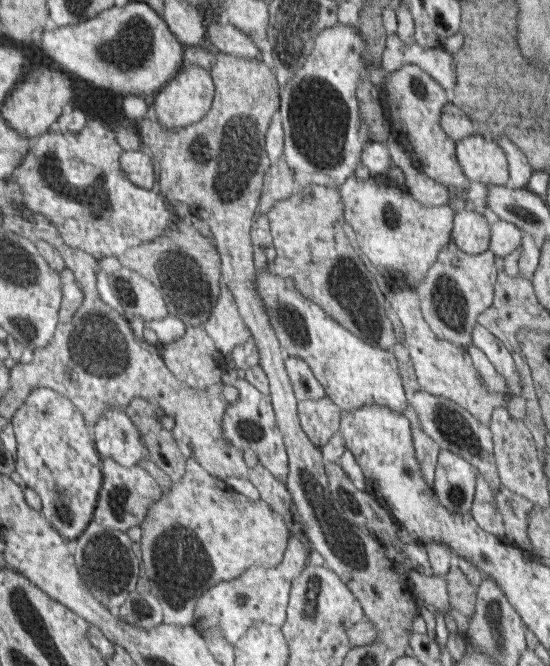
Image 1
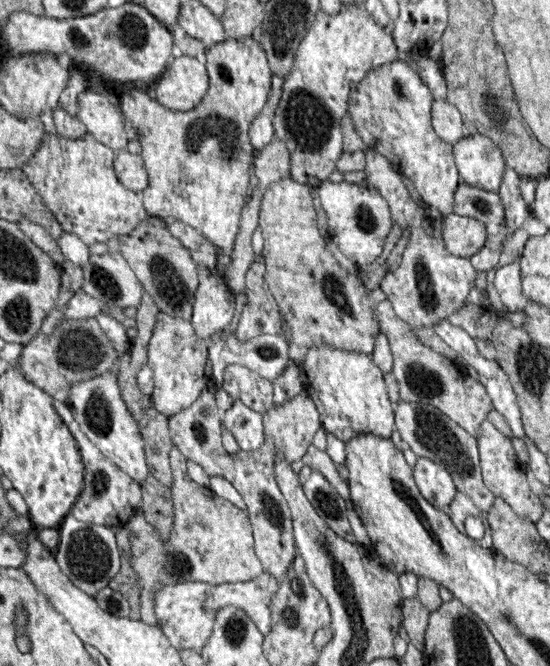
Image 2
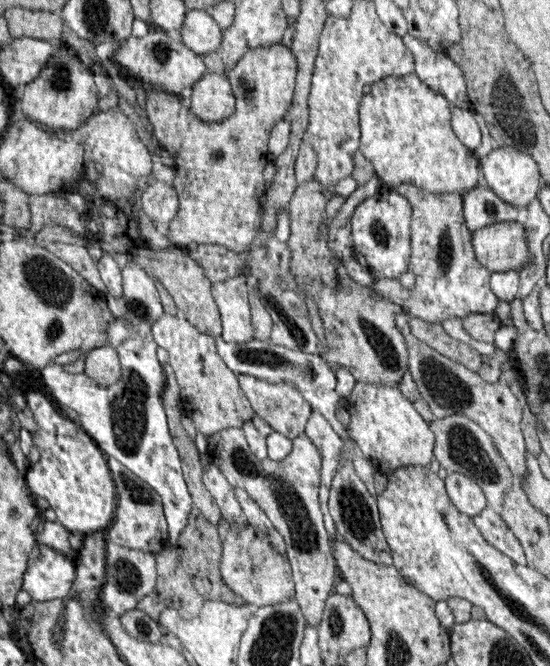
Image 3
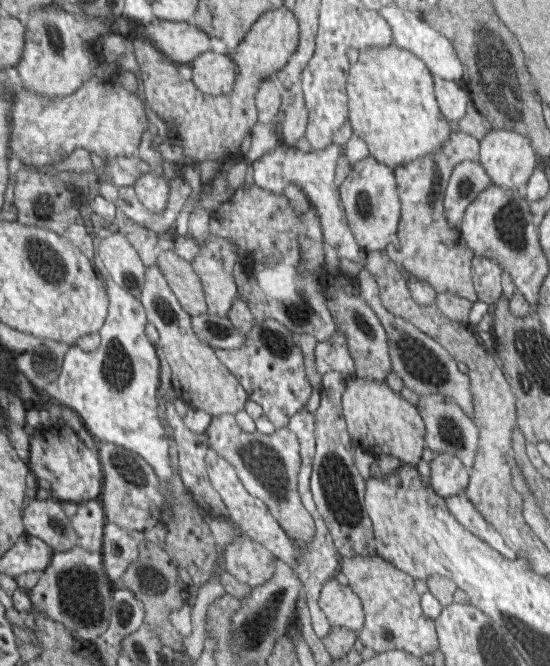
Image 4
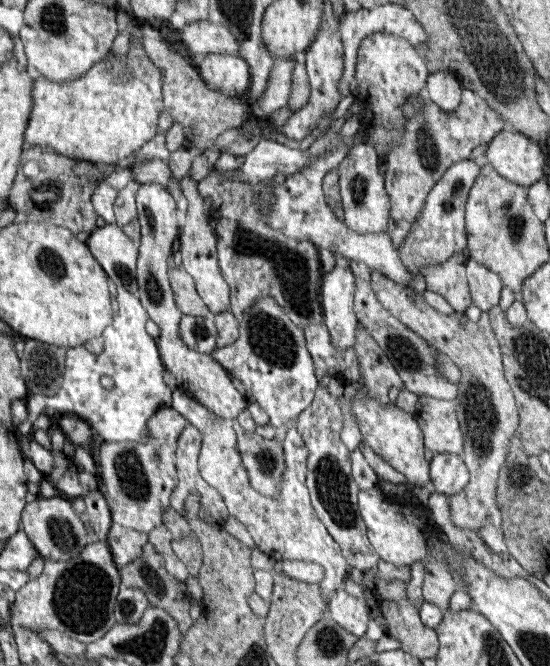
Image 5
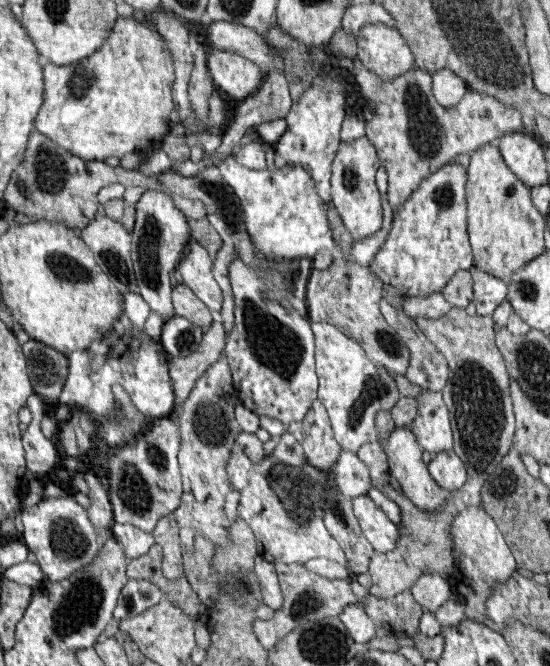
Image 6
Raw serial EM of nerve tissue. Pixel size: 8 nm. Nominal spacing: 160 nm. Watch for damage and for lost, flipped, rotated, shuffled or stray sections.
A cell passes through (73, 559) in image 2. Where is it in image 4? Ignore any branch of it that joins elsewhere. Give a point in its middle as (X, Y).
(121, 548)

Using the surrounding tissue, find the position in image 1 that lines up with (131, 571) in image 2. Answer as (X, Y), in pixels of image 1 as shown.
(154, 573)

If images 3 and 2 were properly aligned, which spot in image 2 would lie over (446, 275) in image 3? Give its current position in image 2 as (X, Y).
(420, 260)

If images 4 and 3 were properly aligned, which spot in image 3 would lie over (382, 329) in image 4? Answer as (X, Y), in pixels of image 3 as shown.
(394, 349)

